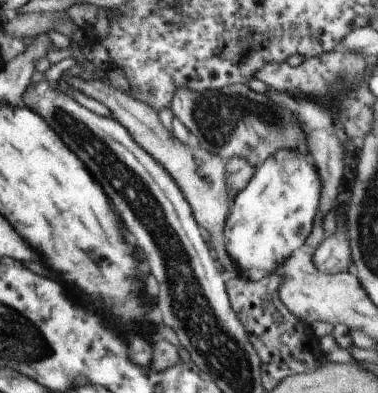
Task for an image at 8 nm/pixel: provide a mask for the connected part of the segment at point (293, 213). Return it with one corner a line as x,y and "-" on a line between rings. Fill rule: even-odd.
300,149
278,151
255,169
250,184
233,200
224,231
227,249
240,268
240,276
247,278
252,268
268,275
276,273
306,244
321,210
323,192
320,170

